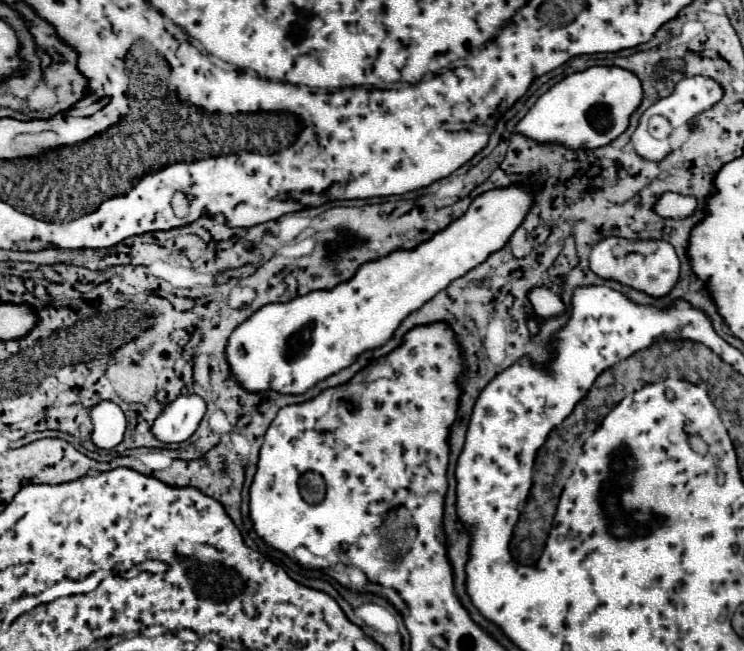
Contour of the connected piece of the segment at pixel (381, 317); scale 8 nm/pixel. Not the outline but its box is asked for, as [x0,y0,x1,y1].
[226,184,534,394]

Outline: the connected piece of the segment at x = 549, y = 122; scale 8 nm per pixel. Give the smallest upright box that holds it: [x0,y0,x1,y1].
[518,66,642,148]

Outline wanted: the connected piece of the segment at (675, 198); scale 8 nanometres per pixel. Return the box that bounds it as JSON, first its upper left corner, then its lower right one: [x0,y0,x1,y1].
[654,192,696,218]

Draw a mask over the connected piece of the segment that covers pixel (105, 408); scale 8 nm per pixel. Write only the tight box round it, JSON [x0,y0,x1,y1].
[90,402,124,448]

